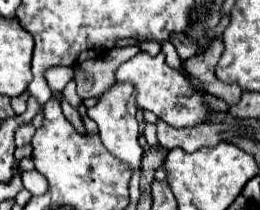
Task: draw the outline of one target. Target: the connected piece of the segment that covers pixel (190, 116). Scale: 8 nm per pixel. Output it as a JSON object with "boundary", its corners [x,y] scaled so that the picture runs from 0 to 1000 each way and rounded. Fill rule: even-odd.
{"boundary":[[[535,248],[527,267],[512,267],[504,286],[473,295],[450,324],[442,371],[465,381],[465,390],[519,400],[535,514],[604,543],[612,571],[627,571],[627,581],[642,581],[673,610],[758,600],[758,590],[788,581],[812,552],[812,514],[781,486],[781,438],[758,429],[704,343],[642,314],[627,248],[612,248],[596,276]]]}

